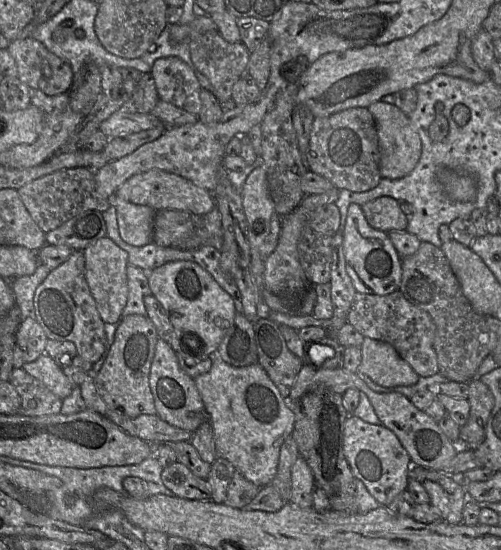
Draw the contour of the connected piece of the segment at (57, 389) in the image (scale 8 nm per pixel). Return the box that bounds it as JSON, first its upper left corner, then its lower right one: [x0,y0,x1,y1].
[22,353,74,400]

